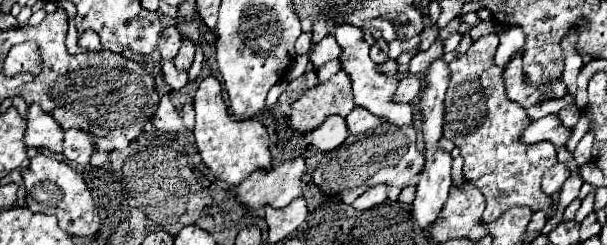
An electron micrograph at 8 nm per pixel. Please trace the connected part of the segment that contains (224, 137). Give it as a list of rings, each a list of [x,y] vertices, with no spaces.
[[[206,76],[194,96],[196,110],[196,126],[194,138],[198,152],[204,164],[212,170],[212,174],[228,184],[240,184],[258,168],[270,168],[270,150],[268,150],[268,132],[262,122],[256,118],[248,120],[232,120],[226,110],[226,102],[222,98],[222,86],[214,76]]]

